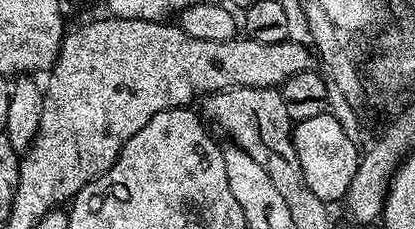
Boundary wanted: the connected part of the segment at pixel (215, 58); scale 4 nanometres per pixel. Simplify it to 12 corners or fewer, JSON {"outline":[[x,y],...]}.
{"outline":[[163,20],[70,31],[39,132],[119,154],[157,112],[312,69],[296,40]]}

